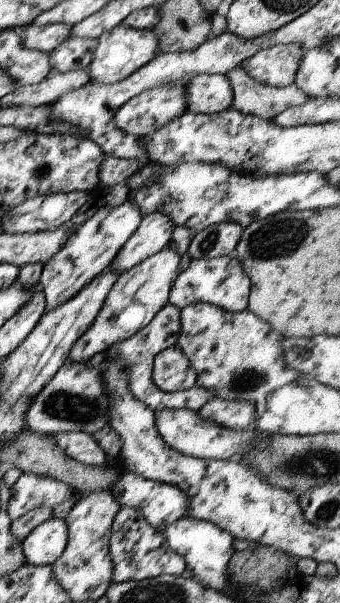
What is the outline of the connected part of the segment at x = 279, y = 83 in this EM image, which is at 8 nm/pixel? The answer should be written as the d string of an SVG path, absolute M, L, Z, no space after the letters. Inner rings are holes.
M281 44L258 51L240 66L258 82L271 87L285 87L295 82L304 55L305 49L301 44Z

